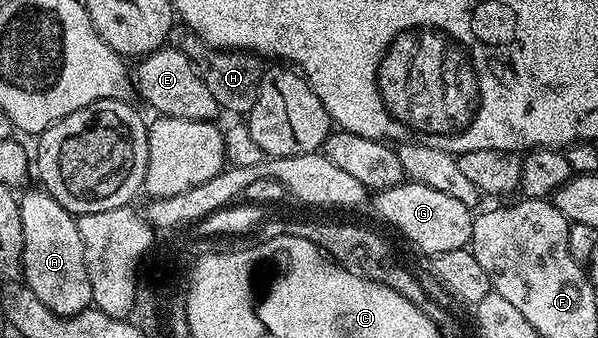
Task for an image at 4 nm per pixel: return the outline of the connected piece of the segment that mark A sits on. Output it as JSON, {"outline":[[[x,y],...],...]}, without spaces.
{"outline":[[[36,187],[21,194],[19,209],[21,230],[24,232],[21,274],[25,286],[54,314],[74,317],[82,313],[93,301],[84,263],[83,239],[75,216],[60,207],[50,193]]]}

